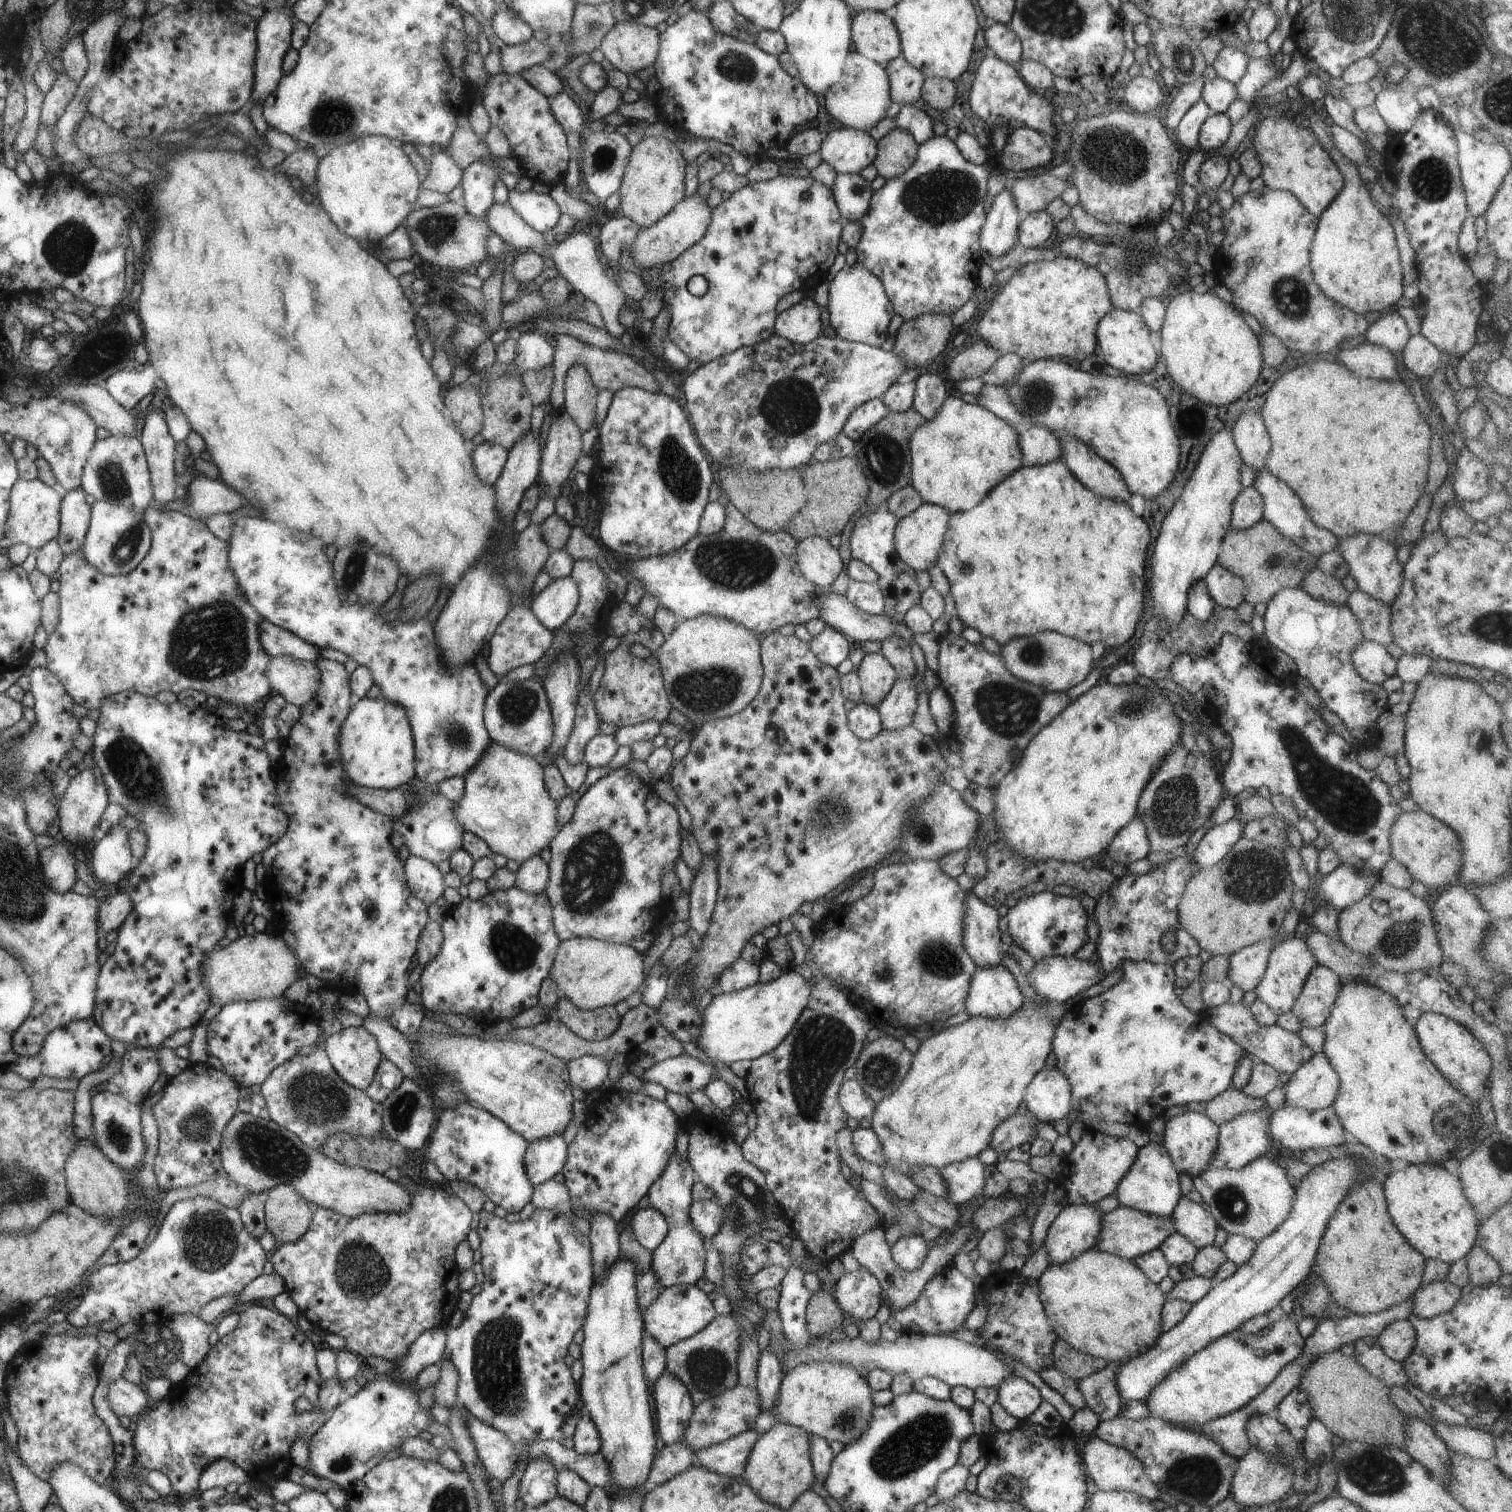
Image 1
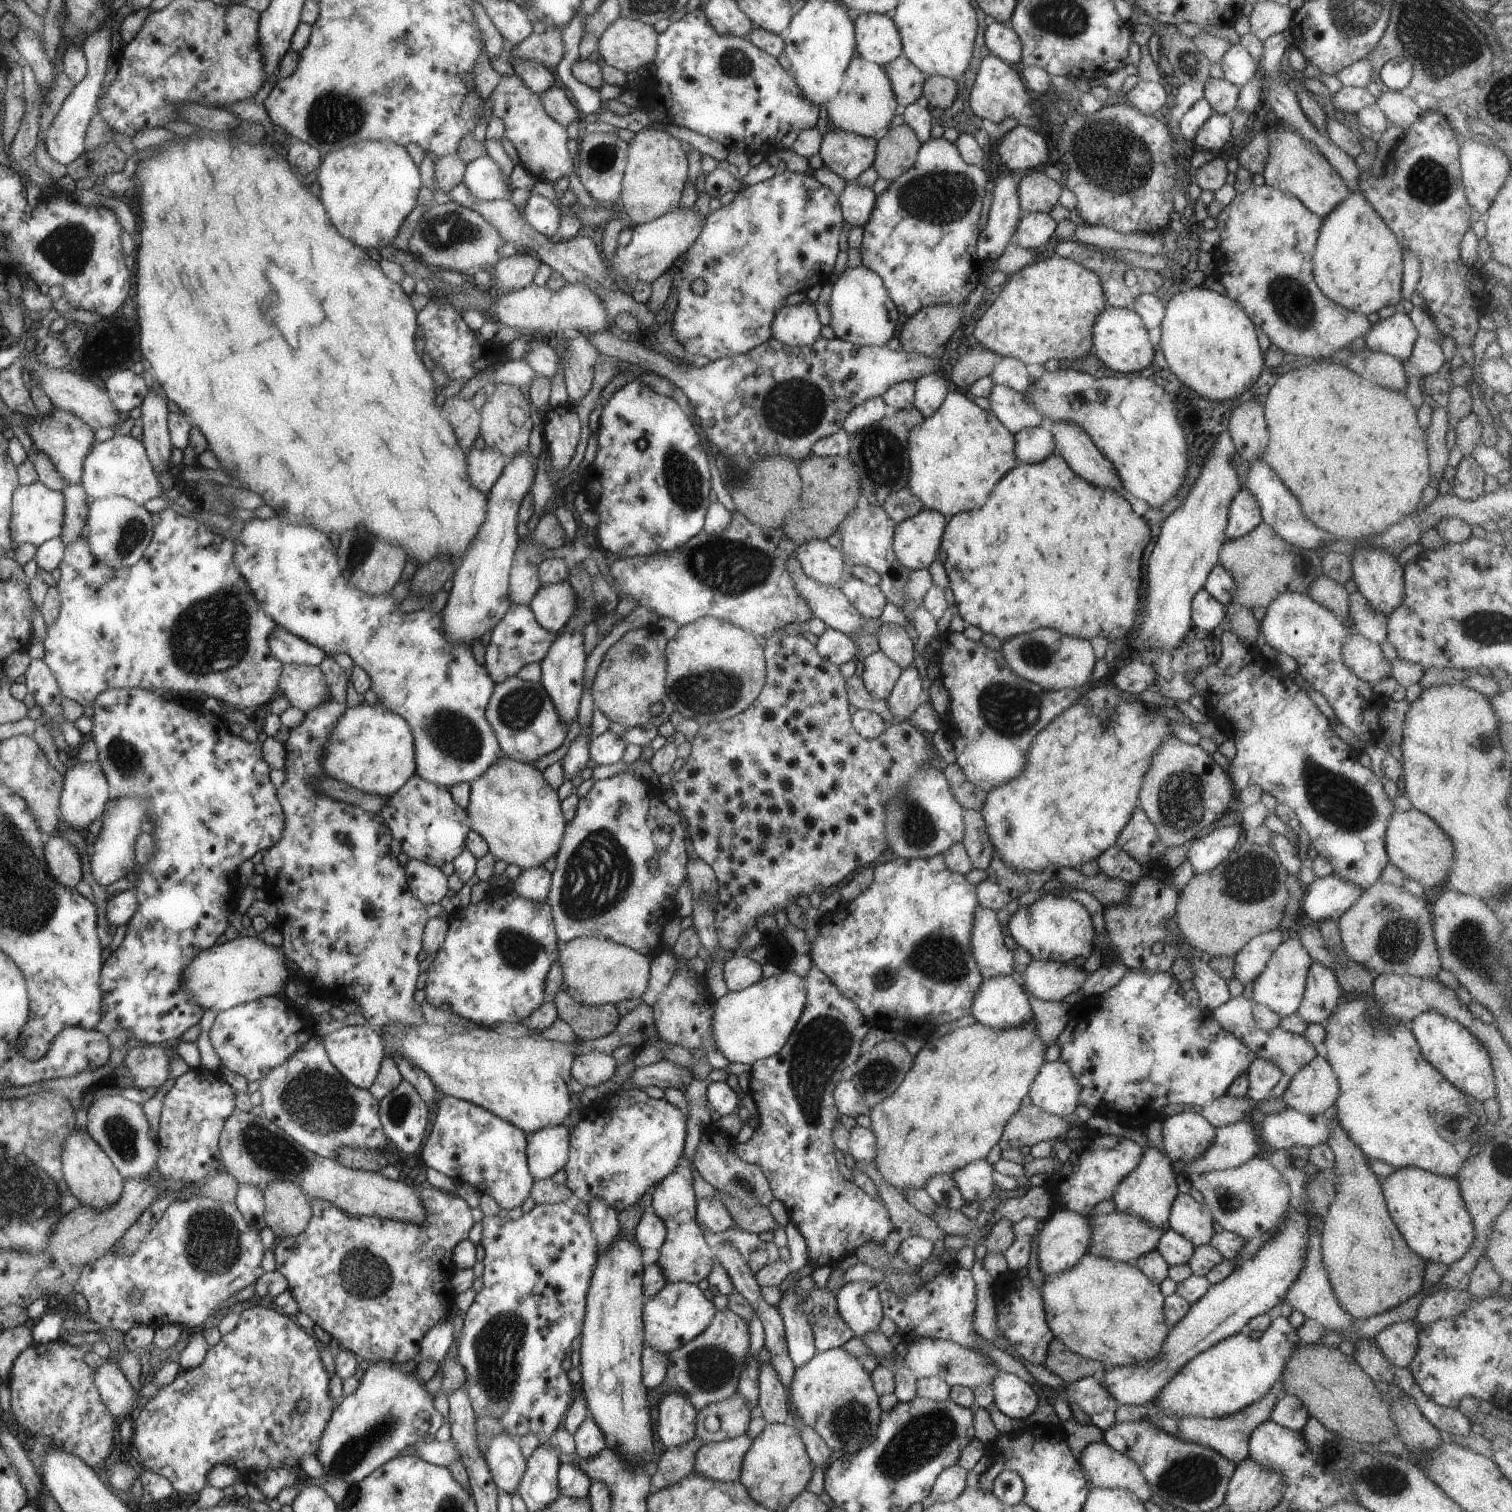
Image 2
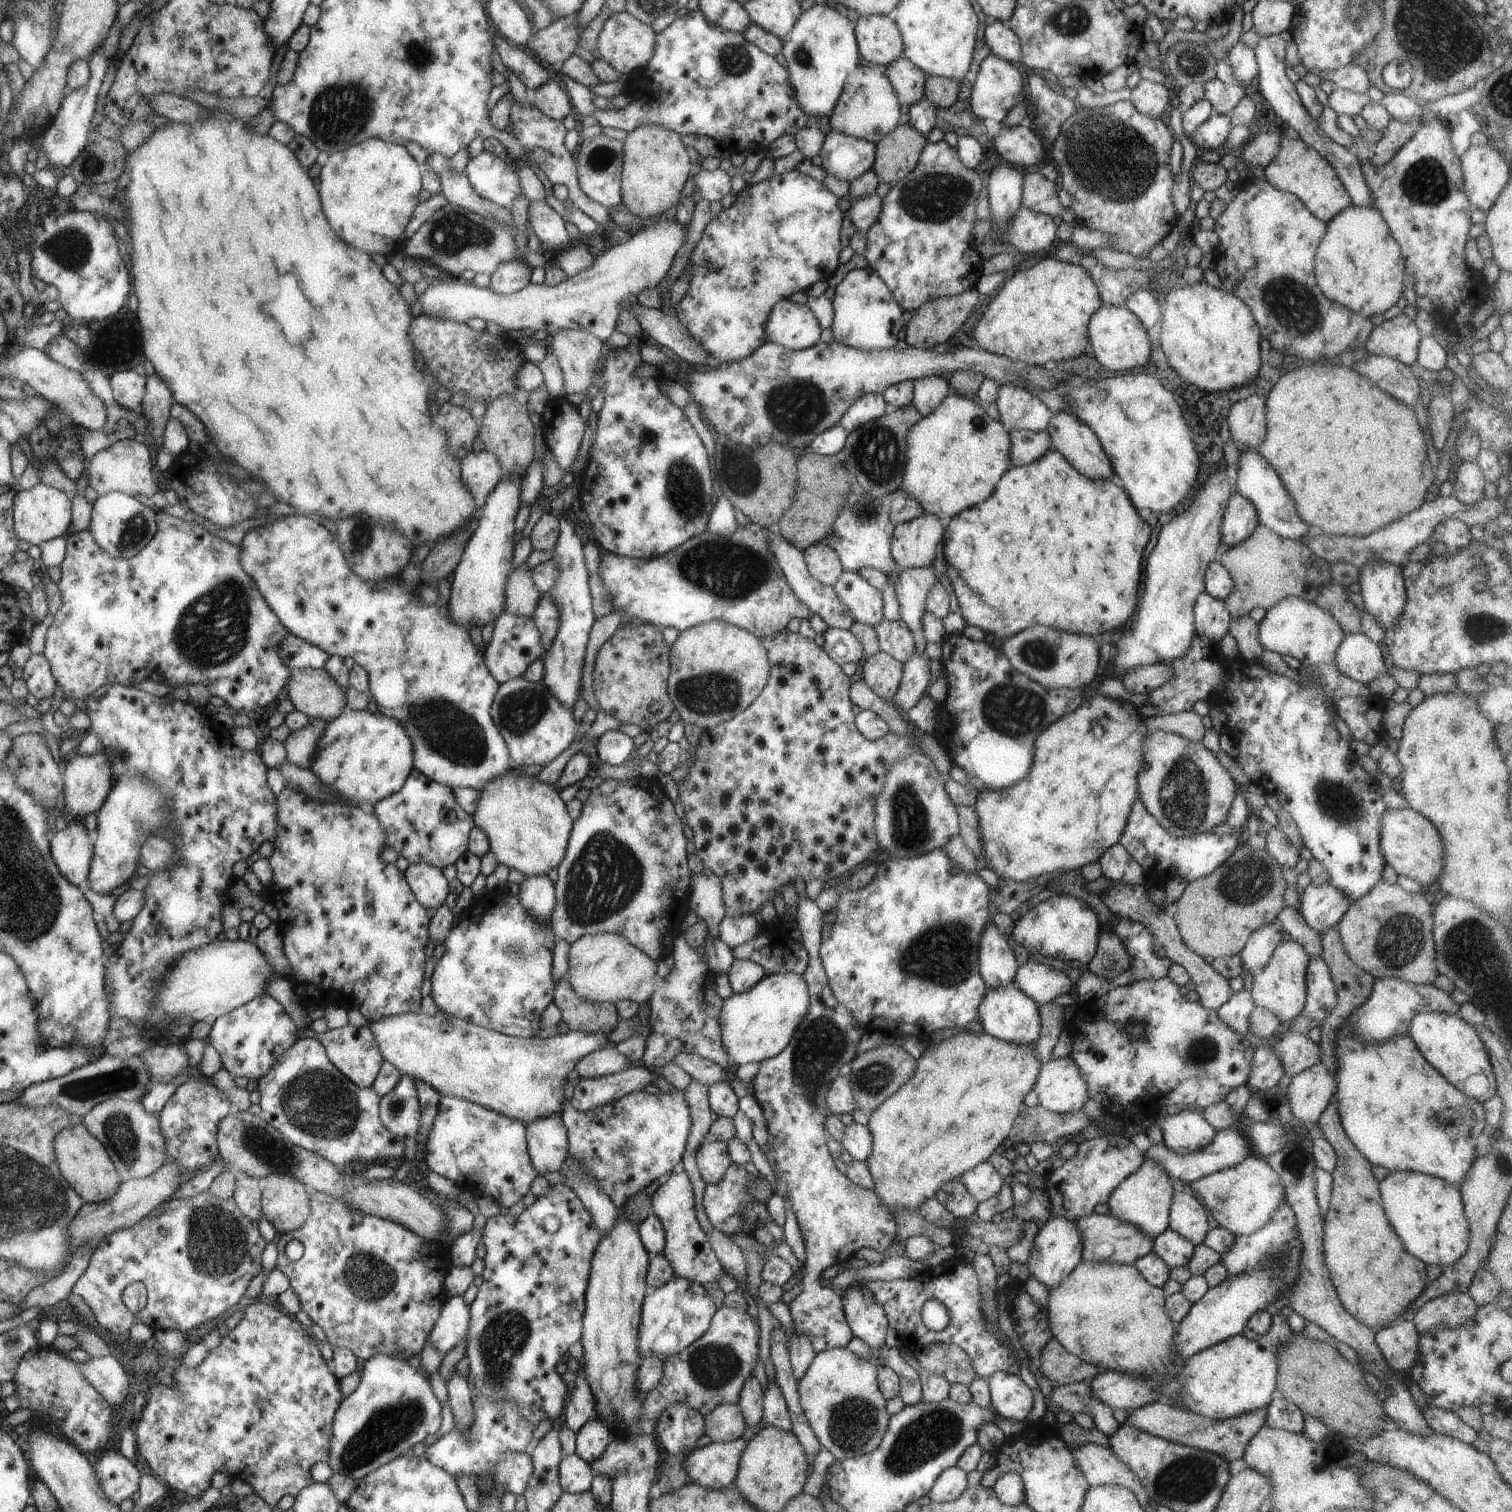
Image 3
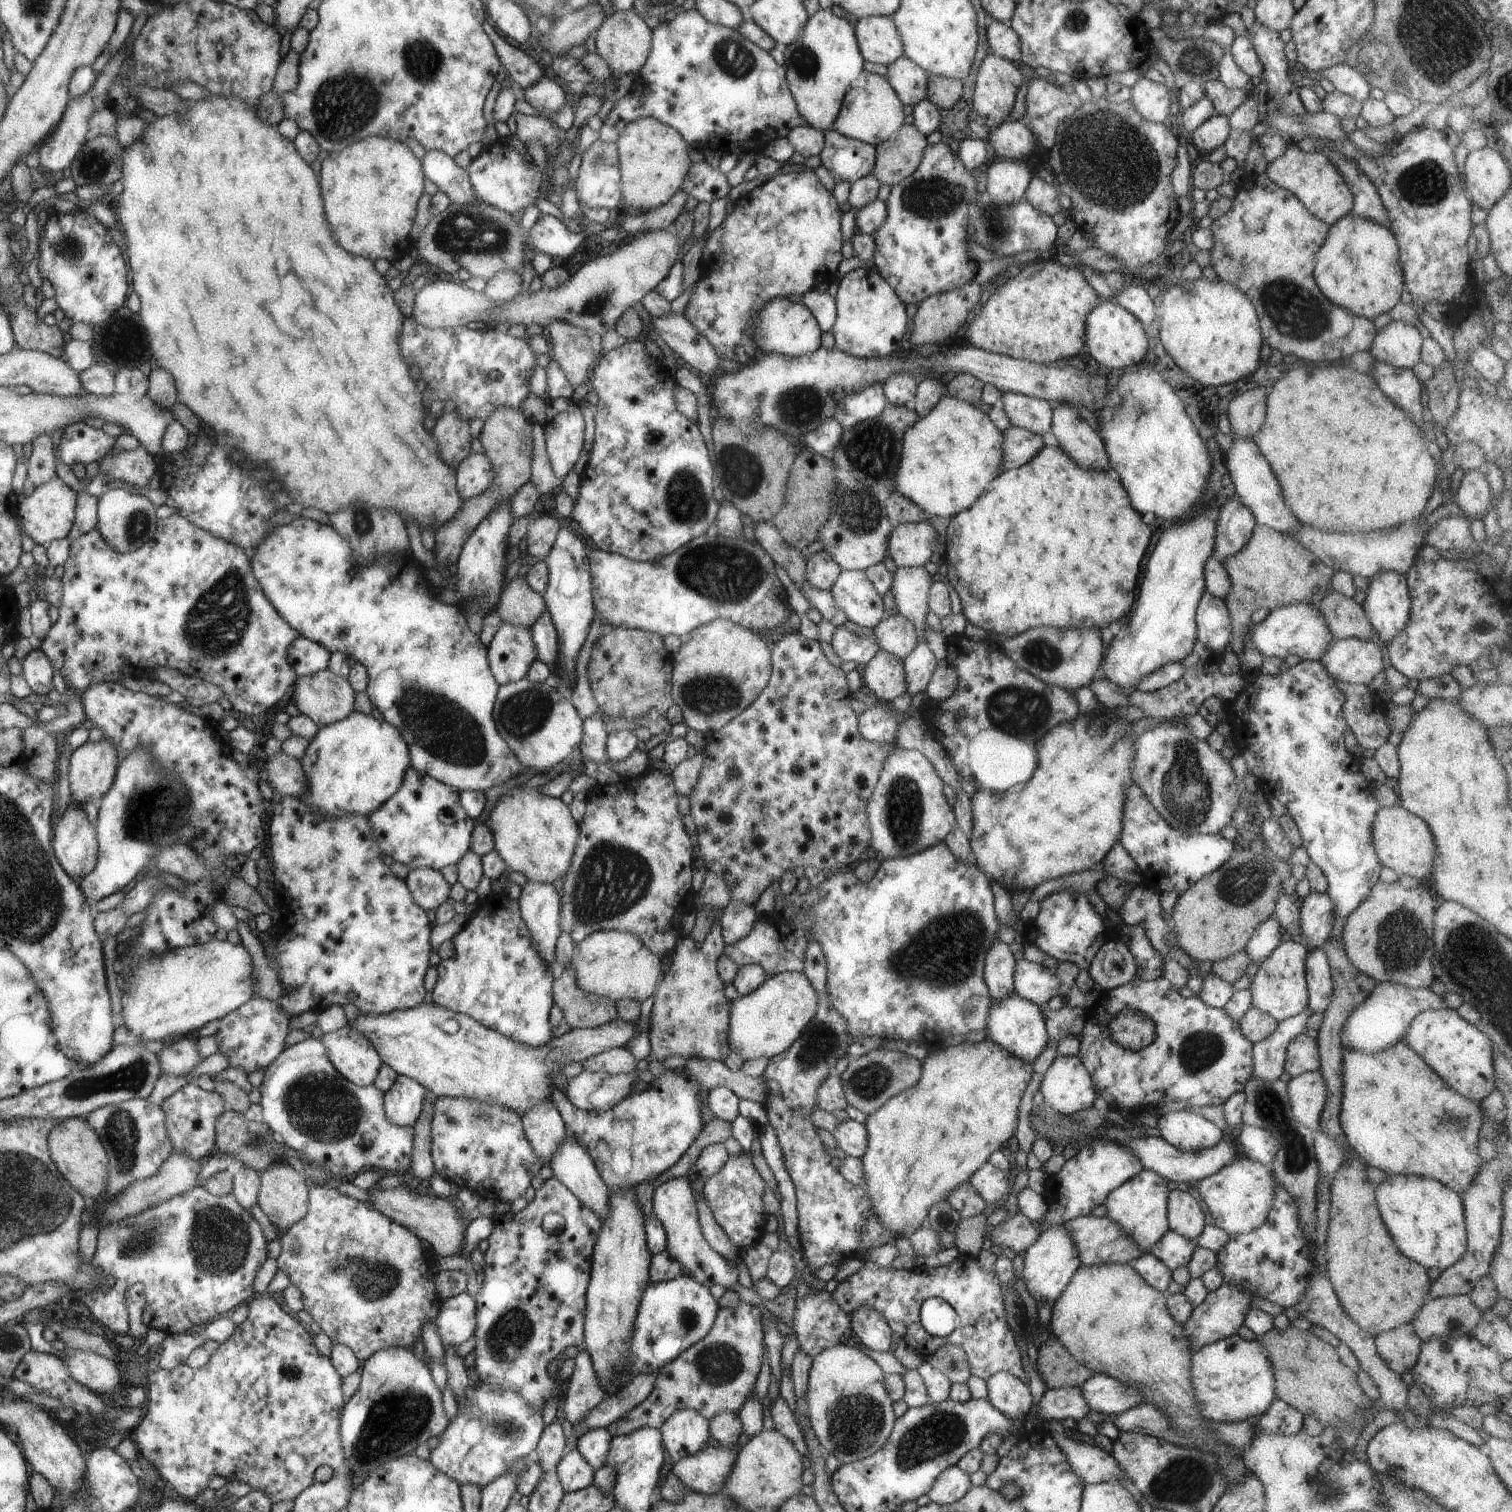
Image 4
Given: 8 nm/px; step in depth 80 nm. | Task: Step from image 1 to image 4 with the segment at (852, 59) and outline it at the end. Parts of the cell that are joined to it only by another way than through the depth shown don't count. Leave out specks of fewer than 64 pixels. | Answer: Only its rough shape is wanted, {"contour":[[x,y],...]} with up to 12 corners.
{"contour":[[884,75],[850,83],[832,128],[876,146],[904,125]]}

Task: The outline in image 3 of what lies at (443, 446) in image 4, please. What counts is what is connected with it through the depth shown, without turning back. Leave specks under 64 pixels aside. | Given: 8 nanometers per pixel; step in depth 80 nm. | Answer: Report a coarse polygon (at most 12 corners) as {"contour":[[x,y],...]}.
{"contour":[[450,401],[439,416],[459,460],[470,454],[481,422]]}

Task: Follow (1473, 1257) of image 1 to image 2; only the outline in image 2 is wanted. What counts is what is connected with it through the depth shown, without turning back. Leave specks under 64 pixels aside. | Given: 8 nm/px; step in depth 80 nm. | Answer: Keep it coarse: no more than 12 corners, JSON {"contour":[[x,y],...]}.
{"contour":[[1484,1254],[1470,1273],[1466,1290],[1492,1297],[1501,1276]]}

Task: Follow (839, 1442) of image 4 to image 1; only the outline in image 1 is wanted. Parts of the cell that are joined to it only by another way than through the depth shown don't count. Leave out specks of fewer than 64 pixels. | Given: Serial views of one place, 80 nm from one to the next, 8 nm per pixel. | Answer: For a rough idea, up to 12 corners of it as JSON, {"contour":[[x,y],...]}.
{"contour":[[799,1364],[784,1375],[776,1423],[828,1442],[868,1428],[873,1390],[853,1366]]}

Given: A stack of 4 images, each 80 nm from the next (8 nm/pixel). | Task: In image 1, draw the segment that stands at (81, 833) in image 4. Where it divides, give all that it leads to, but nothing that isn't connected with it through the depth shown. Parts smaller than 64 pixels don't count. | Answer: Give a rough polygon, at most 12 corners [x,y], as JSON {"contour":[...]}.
{"contour":[[68,846],[39,852],[49,887],[66,894],[76,884]]}

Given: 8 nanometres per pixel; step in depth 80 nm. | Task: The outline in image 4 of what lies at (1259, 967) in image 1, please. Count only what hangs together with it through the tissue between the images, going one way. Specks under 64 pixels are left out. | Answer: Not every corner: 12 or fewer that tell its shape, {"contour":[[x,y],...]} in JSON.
{"contour":[[1275,917],[1255,928],[1244,950],[1259,965],[1282,942]]}

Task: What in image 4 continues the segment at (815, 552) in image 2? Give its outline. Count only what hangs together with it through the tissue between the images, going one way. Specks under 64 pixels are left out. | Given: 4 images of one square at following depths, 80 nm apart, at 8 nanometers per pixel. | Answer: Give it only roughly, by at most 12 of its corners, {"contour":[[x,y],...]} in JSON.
{"contour":[[826,551],[807,560],[807,581],[830,589],[843,571]]}

